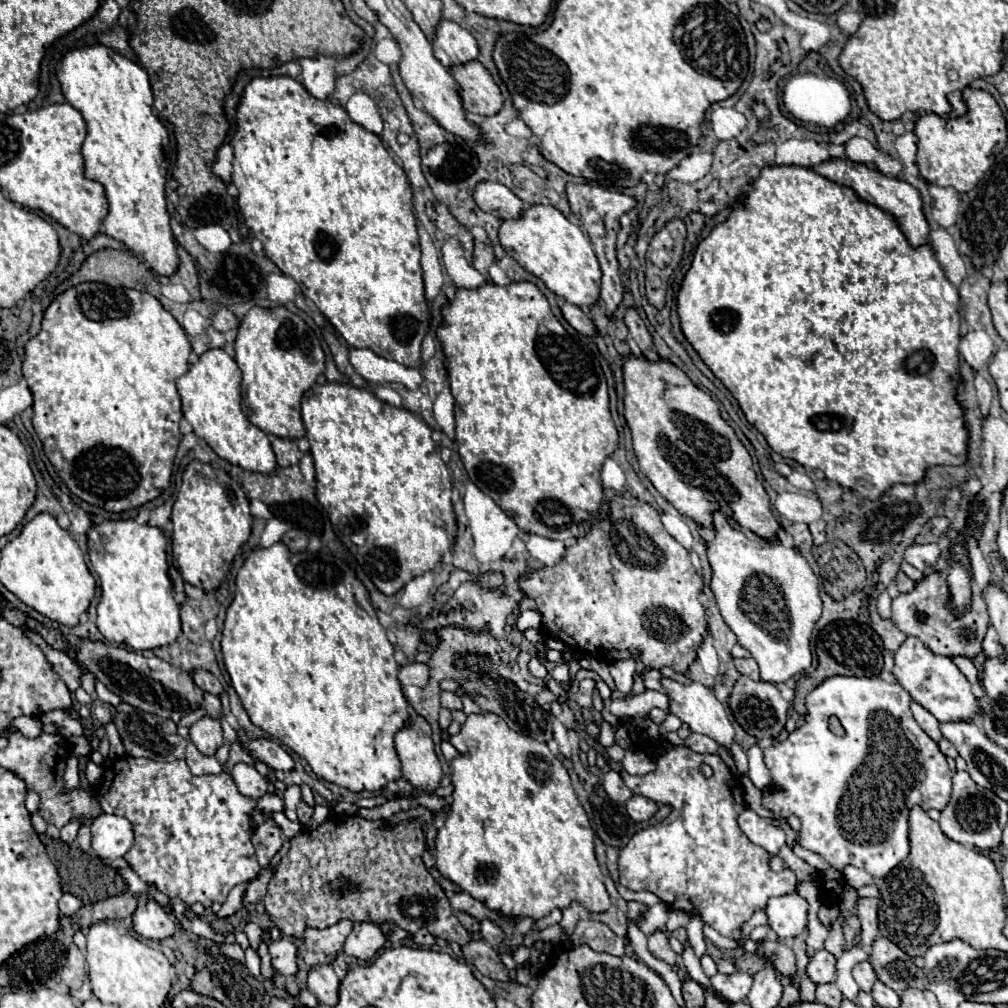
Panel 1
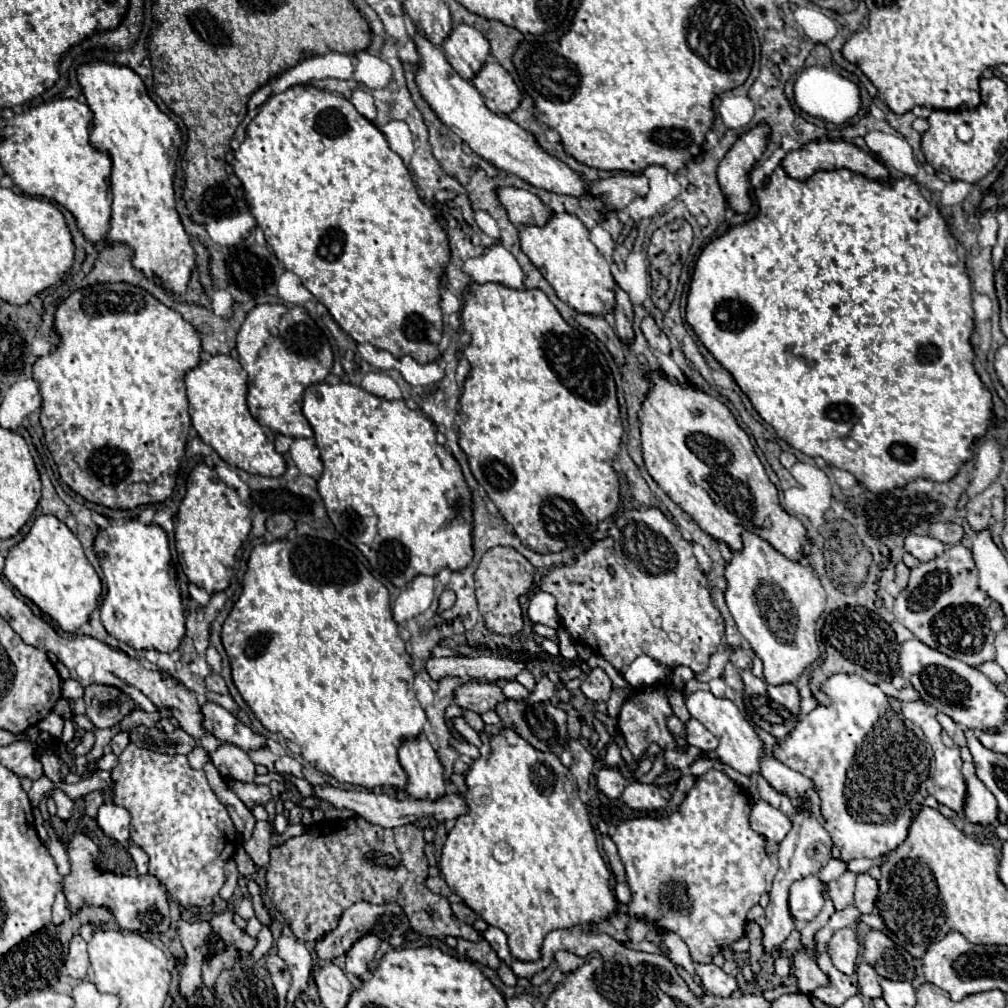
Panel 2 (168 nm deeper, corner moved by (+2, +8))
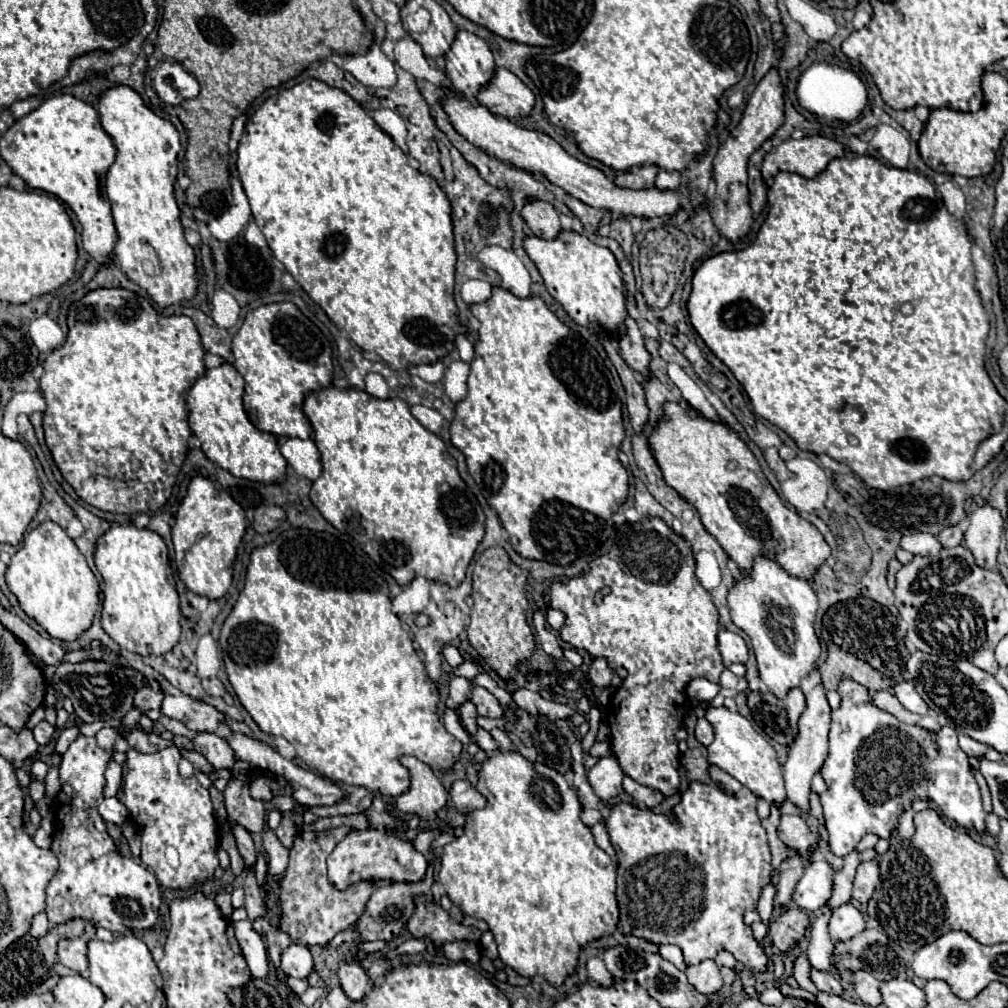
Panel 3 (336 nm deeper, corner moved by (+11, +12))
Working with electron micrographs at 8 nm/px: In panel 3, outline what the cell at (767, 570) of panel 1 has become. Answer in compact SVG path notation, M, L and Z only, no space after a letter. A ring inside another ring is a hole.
M756 558L754 568L744 572L744 578L730 590L728 608L734 624L752 640L760 678L768 690L776 698L784 698L788 690L800 686L800 680L814 670L822 652L820 640L814 632L818 598L810 584L788 576L774 560Z

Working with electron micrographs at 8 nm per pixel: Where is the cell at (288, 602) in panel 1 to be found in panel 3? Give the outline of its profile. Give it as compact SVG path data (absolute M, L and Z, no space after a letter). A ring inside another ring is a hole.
M290 528L282 532L272 544L266 544L262 548L256 548L250 556L250 566L246 572L246 584L244 590L238 596L238 602L230 616L226 618L222 632L220 632L220 646L224 654L224 666L230 678L230 684L240 700L240 704L250 712L254 722L260 726L262 732L270 736L282 736L286 738L294 748L298 758L312 770L316 770L320 776L330 778L334 782L344 782L352 786L362 786L372 792L378 792L384 798L396 798L404 794L410 788L410 772L400 764L400 756L410 754L420 758L424 764L428 764L434 770L448 772L452 770L454 762L460 758L464 746L446 732L444 724L438 716L438 704L440 704L440 692L438 682L430 680L424 670L424 662L418 658L418 652L412 646L412 640L408 638L408 632L402 628L400 618L392 612L390 592L388 584L382 576L378 576L370 568L370 558L366 552L346 536L334 536L328 532L312 532L306 528Z

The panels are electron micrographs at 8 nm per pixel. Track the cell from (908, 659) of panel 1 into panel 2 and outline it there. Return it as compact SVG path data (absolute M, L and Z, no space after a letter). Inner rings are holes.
M911 638L901 644L899 668L901 668L901 676L905 676L915 686L915 690L921 694L925 702L933 704L939 712L947 714L949 718L963 724L965 728L987 730L1003 724L1007 698L977 668L967 666L965 662L951 658L935 648L929 648L917 638Z

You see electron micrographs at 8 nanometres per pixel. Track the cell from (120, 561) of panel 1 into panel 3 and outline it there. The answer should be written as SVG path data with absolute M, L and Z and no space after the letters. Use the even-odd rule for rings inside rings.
M112 524L110 530L98 540L96 568L104 578L104 604L102 604L102 628L104 632L128 652L140 656L158 656L170 652L180 638L180 602L174 586L174 574L168 558L166 542L152 530L136 528L134 524Z

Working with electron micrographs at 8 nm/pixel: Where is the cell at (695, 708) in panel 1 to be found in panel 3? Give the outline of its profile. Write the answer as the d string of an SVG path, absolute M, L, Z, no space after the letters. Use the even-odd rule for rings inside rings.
M706 708L706 720L714 726L714 742L708 746L708 760L710 764L722 768L730 776L734 776L738 782L742 782L748 790L752 790L756 796L766 800L768 804L782 806L786 800L786 788L782 778L782 766L778 762L776 750L766 742L764 736L760 736L752 724L728 708Z

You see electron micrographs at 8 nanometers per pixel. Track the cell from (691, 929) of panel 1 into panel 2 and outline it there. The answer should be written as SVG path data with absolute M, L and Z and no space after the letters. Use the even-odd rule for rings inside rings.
M695 962L695 972L701 978L701 986L703 986L705 994L711 994L711 996L731 996L737 990L735 976L725 974L715 964Z

